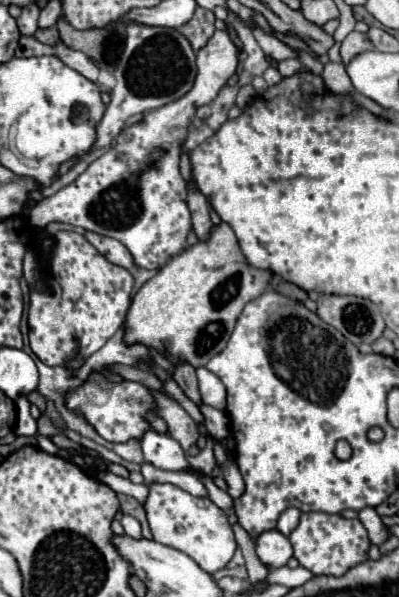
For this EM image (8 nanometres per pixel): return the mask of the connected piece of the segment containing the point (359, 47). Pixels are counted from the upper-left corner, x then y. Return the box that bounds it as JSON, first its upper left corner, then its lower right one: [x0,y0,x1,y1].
[340,32,374,62]

